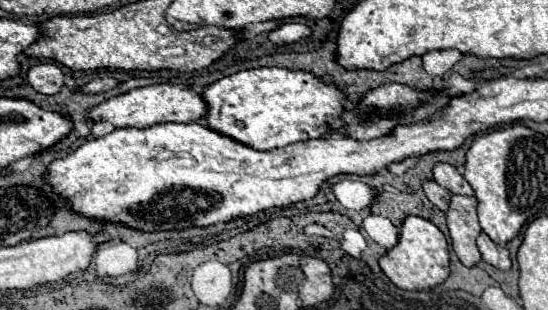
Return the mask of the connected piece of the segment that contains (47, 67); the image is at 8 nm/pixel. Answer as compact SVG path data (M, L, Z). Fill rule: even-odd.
M39 63L39 65L33 65L27 73L27 79L31 83L31 87L37 91L37 93L43 93L43 95L55 95L61 91L63 87L63 73L57 65L53 63Z

